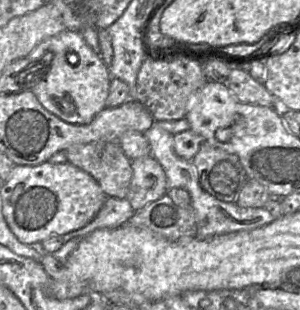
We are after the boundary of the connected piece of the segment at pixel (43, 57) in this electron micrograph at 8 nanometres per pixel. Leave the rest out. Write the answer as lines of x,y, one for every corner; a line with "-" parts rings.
65,30
49,37
26,56
29,58
29,64
34,64
34,70
27,74
25,86
37,81
37,84
31,87
31,91
49,112
68,123
88,124
106,107
112,76
100,54
87,44
79,31

